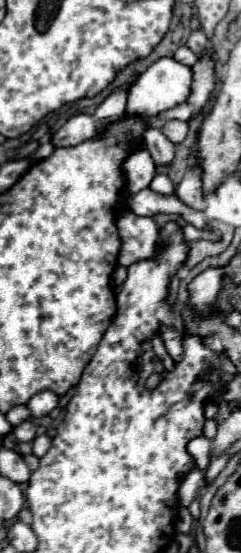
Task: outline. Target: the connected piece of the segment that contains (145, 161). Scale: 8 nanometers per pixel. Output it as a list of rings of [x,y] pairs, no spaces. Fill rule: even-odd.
[[[134,150],[126,158],[122,168],[126,172],[126,190],[130,194],[138,194],[140,190],[148,188],[152,178],[156,176],[156,166],[154,166],[148,150]]]

